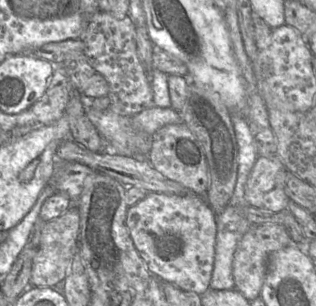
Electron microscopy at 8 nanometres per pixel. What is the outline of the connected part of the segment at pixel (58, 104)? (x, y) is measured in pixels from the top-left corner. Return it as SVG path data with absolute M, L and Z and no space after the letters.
M55 65L46 91L27 110L33 112L37 123L51 124L64 115L72 91L73 86L65 69L61 65Z

